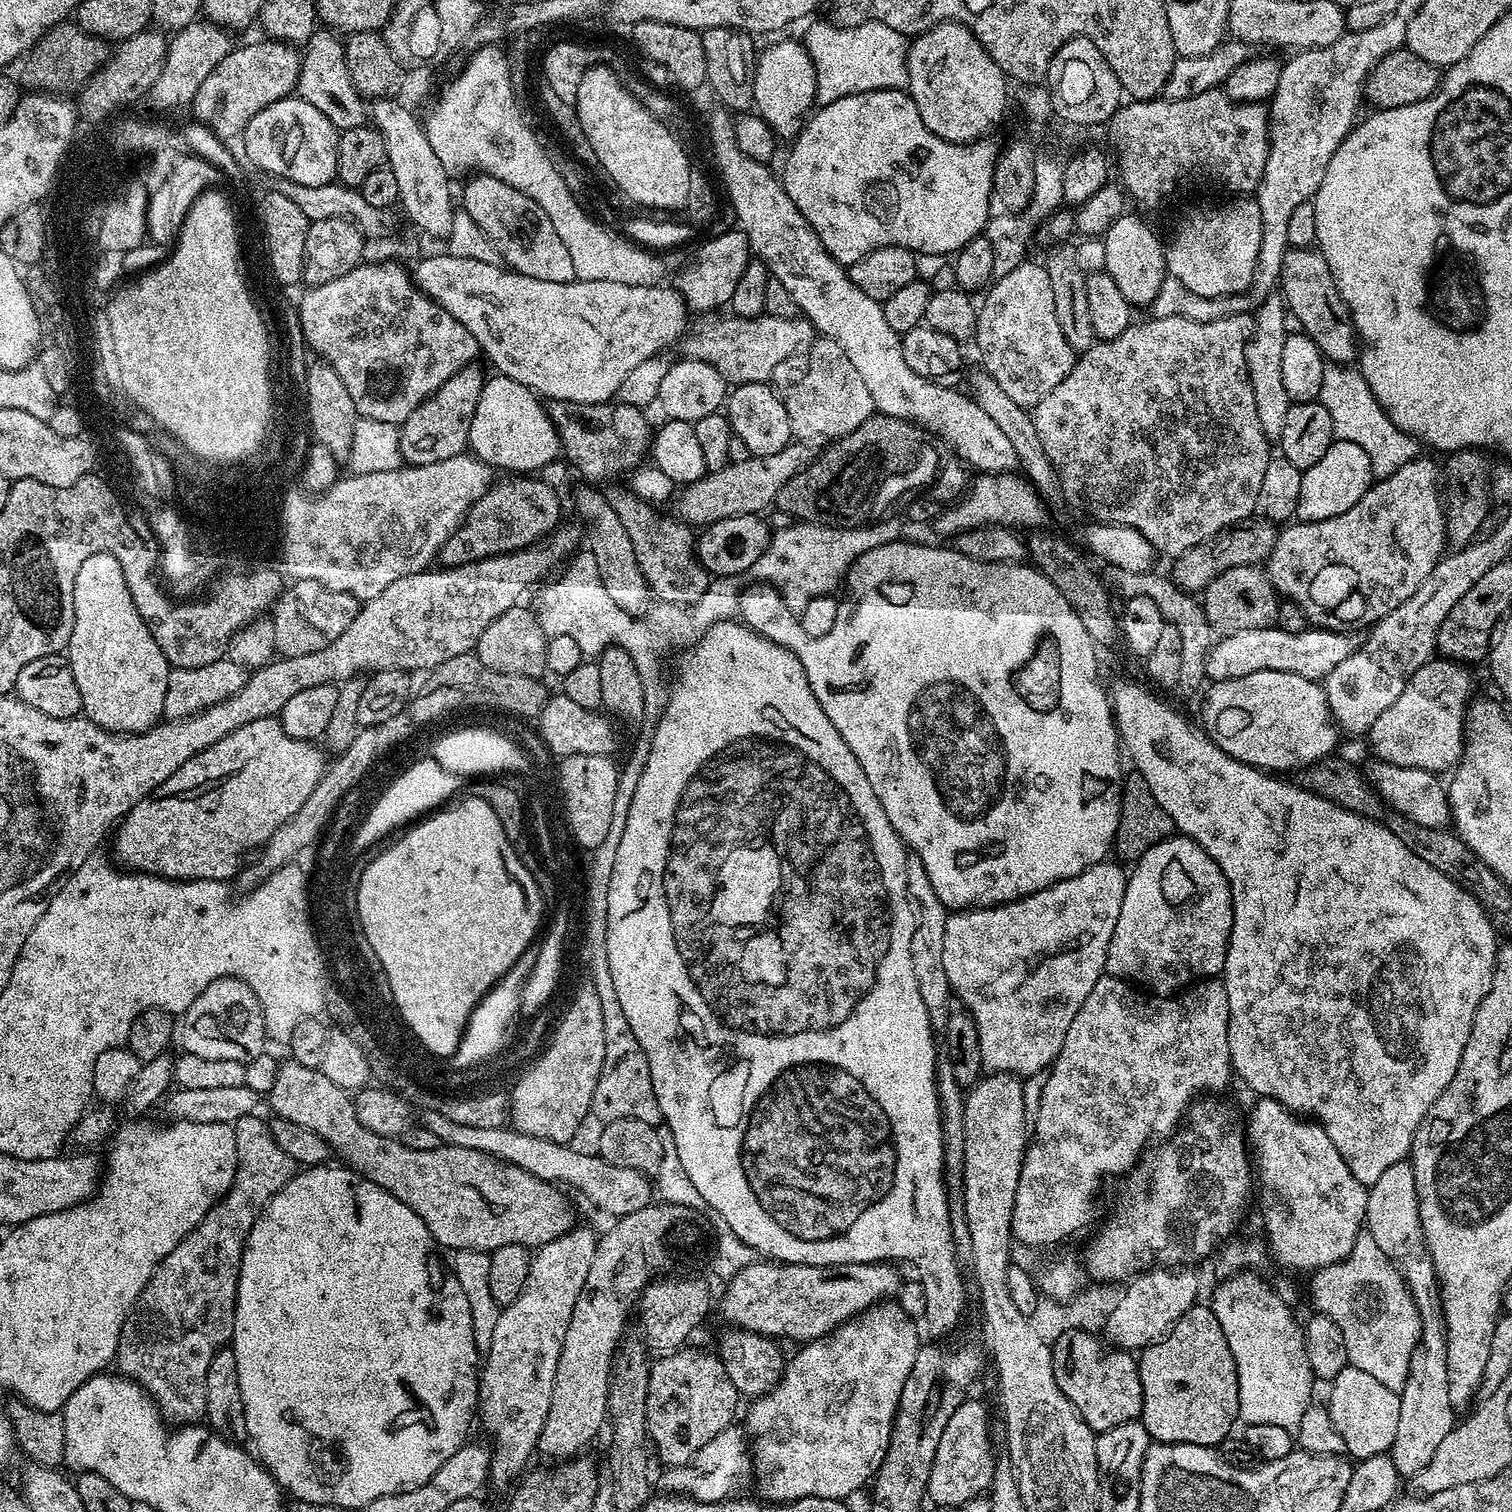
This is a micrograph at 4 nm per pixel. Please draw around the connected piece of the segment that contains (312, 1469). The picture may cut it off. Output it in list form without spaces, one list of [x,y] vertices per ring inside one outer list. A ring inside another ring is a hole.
[[[308,1166],[297,1171],[292,1179],[286,1182],[286,1186],[282,1186],[282,1190],[278,1190],[278,1194],[274,1194],[274,1198],[270,1198],[270,1202],[260,1211],[259,1218],[254,1222],[240,1263],[238,1294],[236,1295],[236,1309],[234,1310],[234,1330],[232,1331],[230,1347],[234,1358],[238,1362],[238,1390],[242,1390],[242,1406],[246,1410],[247,1439],[252,1440],[253,1446],[251,1445],[251,1447],[254,1449],[260,1463],[268,1469],[269,1474],[275,1478],[281,1489],[289,1497],[291,1497],[290,1495],[293,1496],[293,1501],[306,1504],[333,1504],[342,1510],[348,1510],[348,1508],[359,1510],[362,1506],[374,1502],[374,1498],[382,1498],[399,1492],[409,1492],[418,1486],[422,1486],[448,1461],[450,1454],[454,1454],[469,1439],[468,1431],[472,1428],[472,1420],[474,1424],[474,1413],[477,1411],[480,1395],[480,1373],[478,1369],[482,1364],[482,1354],[474,1346],[474,1322],[470,1322],[470,1302],[466,1302],[466,1294],[462,1290],[462,1286],[446,1267],[445,1261],[443,1264],[436,1257],[438,1245],[432,1239],[430,1230],[422,1222],[422,1218],[418,1218],[418,1214],[414,1214],[414,1210],[410,1206],[406,1206],[406,1202],[394,1198],[394,1194],[390,1194],[380,1184],[364,1179],[357,1172],[353,1172],[351,1168],[347,1166],[328,1167]]]

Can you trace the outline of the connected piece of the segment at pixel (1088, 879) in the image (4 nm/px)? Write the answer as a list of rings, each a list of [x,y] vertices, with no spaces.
[[[1108,863],[1096,864],[1080,876],[1059,880],[1048,888],[1023,896],[1021,900],[1012,900],[1009,904],[998,904],[991,908],[956,910],[946,918],[946,935],[942,941],[942,963],[946,978],[950,982],[955,999],[961,1000],[968,1007],[968,1013],[978,1026],[978,1046],[982,1050],[982,1062],[989,1073],[1011,1072],[1021,1078],[1027,1078],[1035,1072],[1043,1073],[1060,1055],[1062,1042],[1066,1042],[1066,1030],[1070,1030],[1070,1022],[1074,1022],[1074,1014],[1082,1010],[1082,1002],[1086,1002],[1086,994],[1094,990],[1094,982],[1098,982],[1098,978],[1105,975],[1104,963],[1110,950],[1110,938],[1114,934],[1114,926],[1118,926],[1118,914],[1122,910],[1122,898],[1128,885],[1128,872],[1120,869],[1119,863]]]

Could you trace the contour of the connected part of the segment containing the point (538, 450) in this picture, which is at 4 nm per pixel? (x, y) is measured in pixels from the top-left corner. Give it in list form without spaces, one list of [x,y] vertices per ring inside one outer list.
[[[499,374],[489,375],[470,422],[468,448],[471,455],[491,464],[493,469],[505,468],[508,474],[532,474],[545,464],[553,463],[554,456],[548,452],[557,451],[556,428],[545,405],[543,408],[539,402],[537,393],[522,386],[522,382]]]

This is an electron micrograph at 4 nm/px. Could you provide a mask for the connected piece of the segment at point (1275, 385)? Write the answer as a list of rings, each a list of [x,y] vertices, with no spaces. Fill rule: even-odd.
[[[1271,294],[1261,304],[1255,305],[1252,336],[1246,346],[1246,362],[1248,363],[1248,377],[1250,386],[1254,390],[1254,406],[1258,406],[1258,422],[1262,422],[1262,430],[1270,437],[1279,437],[1282,422],[1286,422],[1286,410],[1290,403],[1286,394],[1286,386],[1282,386],[1282,345],[1286,343],[1289,329],[1284,328],[1284,323],[1289,323],[1290,313],[1280,294]]]

